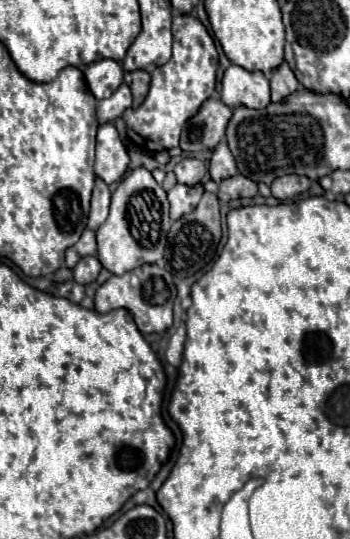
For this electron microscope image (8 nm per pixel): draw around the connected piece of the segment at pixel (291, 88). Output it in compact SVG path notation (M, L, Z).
M283 62L281 66L273 70L273 76L271 76L271 100L273 102L283 100L287 94L293 94L297 88L299 88L299 82L287 62Z

